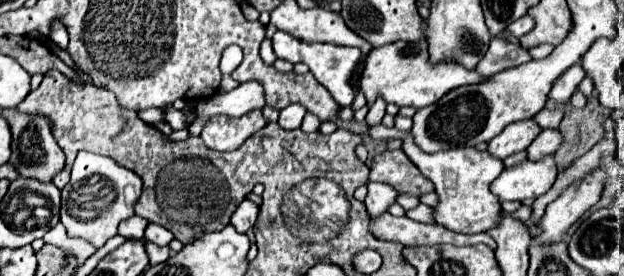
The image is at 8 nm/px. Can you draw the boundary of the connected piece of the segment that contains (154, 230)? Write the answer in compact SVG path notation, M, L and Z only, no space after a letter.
M148 224L144 238L146 238L146 240L150 240L150 242L154 242L154 244L158 244L158 246L168 246L168 244L170 244L170 240L172 240L174 236L172 236L164 226Z

